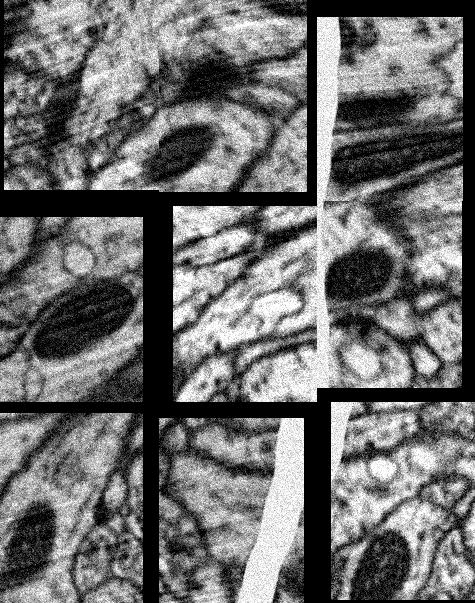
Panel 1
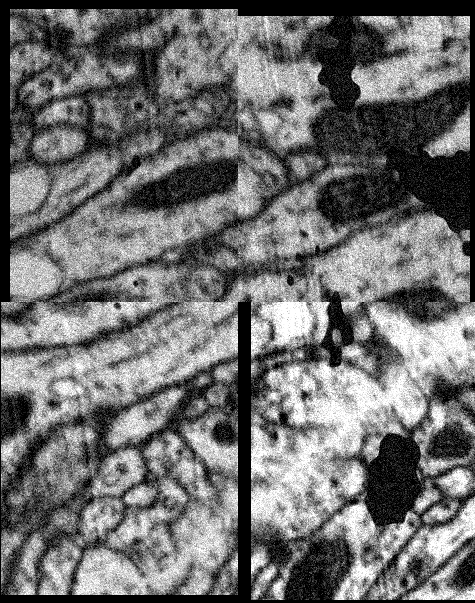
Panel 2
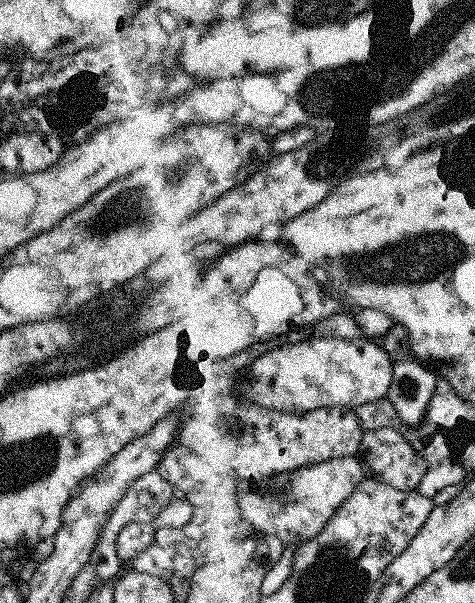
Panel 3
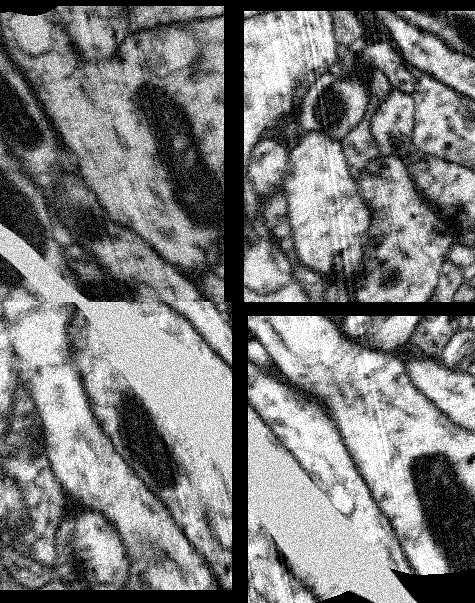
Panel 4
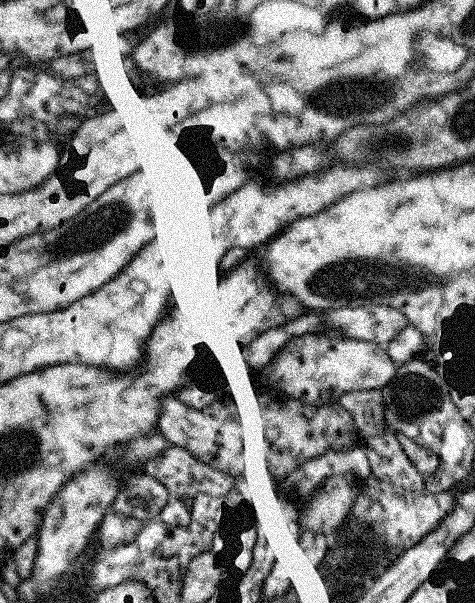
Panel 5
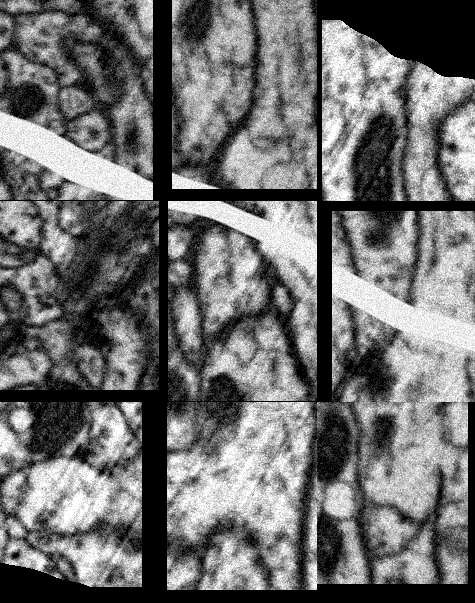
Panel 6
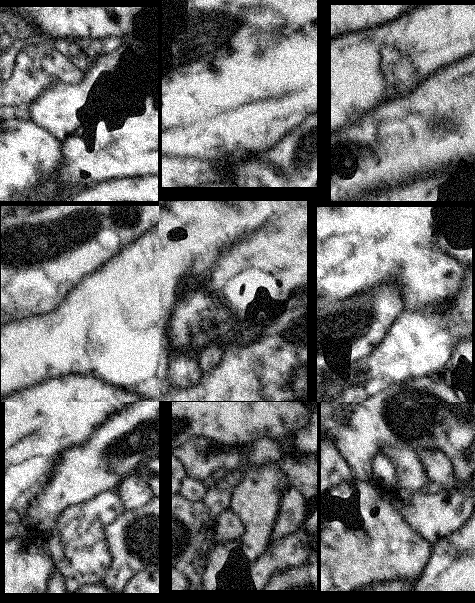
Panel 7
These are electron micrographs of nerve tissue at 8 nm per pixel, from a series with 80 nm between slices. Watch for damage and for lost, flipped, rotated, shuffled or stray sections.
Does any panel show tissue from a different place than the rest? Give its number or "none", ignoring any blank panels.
none

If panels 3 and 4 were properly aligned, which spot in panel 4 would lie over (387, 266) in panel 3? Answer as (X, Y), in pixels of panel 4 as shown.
(179, 153)

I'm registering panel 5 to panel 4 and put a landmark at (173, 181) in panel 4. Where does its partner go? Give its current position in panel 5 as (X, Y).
(388, 263)

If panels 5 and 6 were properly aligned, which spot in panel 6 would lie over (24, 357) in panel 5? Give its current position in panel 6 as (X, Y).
(275, 63)

